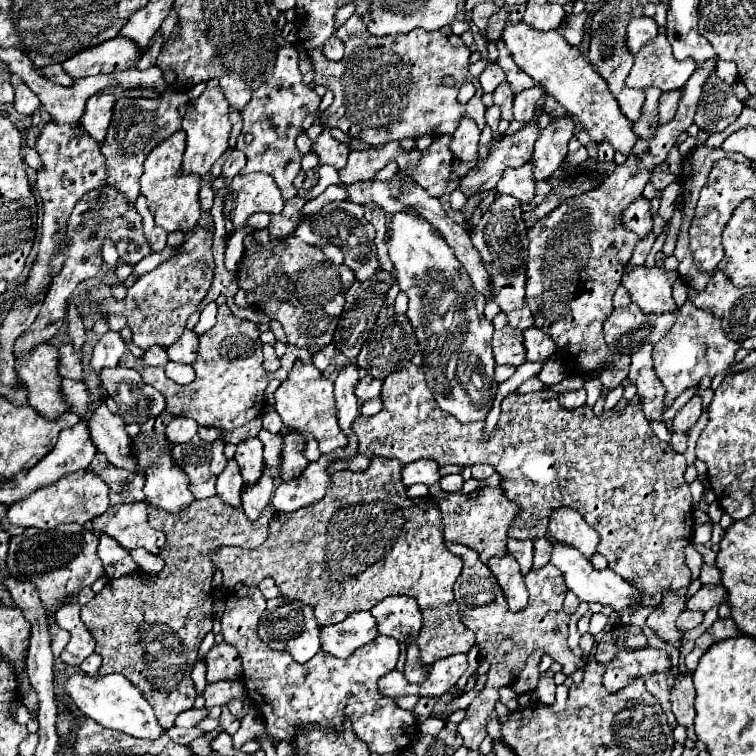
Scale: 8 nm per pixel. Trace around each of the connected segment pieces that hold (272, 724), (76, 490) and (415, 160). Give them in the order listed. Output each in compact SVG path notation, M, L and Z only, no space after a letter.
M241 587L239 591L233 591L227 597L227 609L221 617L221 633L225 643L235 647L243 659L243 683L247 689L249 699L259 707L259 711L265 717L267 723L267 733L275 741L291 741L295 735L295 727L299 723L319 723L323 727L333 727L341 729L343 717L349 717L353 723L353 729L361 741L367 743L367 749L371 753L393 753L393 751L403 751L405 747L413 745L415 735L419 731L417 721L411 717L409 711L403 711L395 705L395 699L381 697L377 691L377 681L379 675L385 675L395 669L397 657L399 657L399 641L387 635L377 635L371 641L371 673L365 667L363 659L353 655L349 659L339 659L329 653L319 651L311 661L299 665L287 651L271 651L259 637L257 637L257 621L261 613L265 611L265 597L257 587Z
M89 469L87 471L75 471L71 475L61 477L57 483L51 487L39 489L35 493L20 499L10 505L7 512L7 519L13 525L19 527L37 527L37 529L55 529L63 523L87 523L93 517L101 515L109 507L109 489L107 485L93 475Z
M389 141L381 147L363 149L363 151L351 151L349 161L343 171L339 171L339 177L345 185L357 183L357 181L371 181L373 175L383 169L389 161L395 161L401 171L407 171L415 165L419 165L421 151L403 151L397 141Z

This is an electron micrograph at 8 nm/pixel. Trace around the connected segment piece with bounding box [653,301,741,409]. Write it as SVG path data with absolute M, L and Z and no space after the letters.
M691 301L679 309L675 325L667 335L653 345L653 365L659 381L665 387L665 409L685 391L699 385L701 377L715 377L723 373L735 359L735 353L741 349L741 343L729 339L721 329L721 319L713 317L709 311L697 309Z

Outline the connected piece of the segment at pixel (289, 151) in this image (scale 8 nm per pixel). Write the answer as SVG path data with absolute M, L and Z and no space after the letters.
M285 43L277 51L277 61L273 75L253 93L251 101L241 109L243 117L243 131L237 137L237 149L241 149L247 157L247 165L243 167L241 175L249 173L267 173L275 179L277 187L281 189L283 199L291 199L297 195L293 187L295 175L301 171L303 155L295 147L295 137L303 131L303 119L309 115L317 115L321 97L301 83L299 73L299 53L291 43Z

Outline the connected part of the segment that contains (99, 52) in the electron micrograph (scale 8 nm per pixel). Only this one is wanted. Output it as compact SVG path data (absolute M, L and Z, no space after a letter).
M117 35L115 39L107 39L95 47L89 47L87 51L81 51L79 55L73 55L73 59L67 59L63 63L63 69L71 77L89 77L99 73L125 71L129 67L135 67L141 55L153 43L155 39L151 39L147 47L139 47L133 39L123 39L121 35Z

